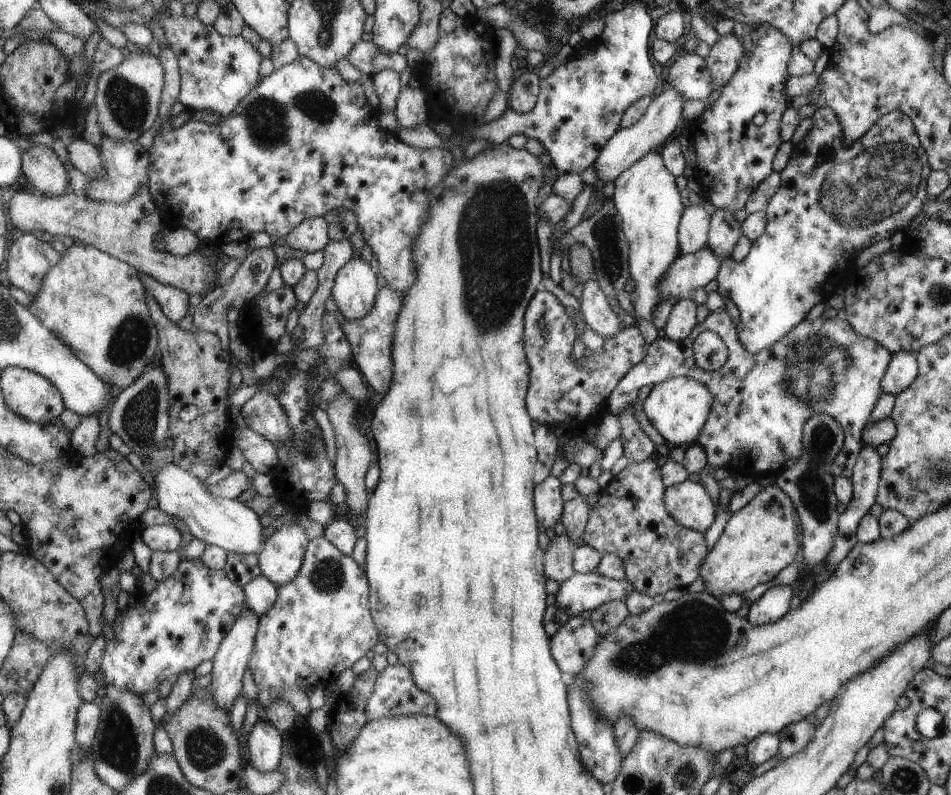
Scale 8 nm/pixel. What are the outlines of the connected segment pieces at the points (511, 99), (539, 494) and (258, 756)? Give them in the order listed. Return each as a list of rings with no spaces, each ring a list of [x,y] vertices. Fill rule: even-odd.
[[[523,72],[521,76],[512,81],[507,91],[508,106],[516,113],[529,112],[536,103],[538,82],[536,72]]]
[[[547,475],[533,488],[533,504],[536,505],[536,517],[545,529],[553,527],[555,522],[560,520],[563,503],[559,495],[561,485],[557,478]]]
[[[260,716],[245,740],[247,762],[261,772],[276,770],[281,756],[281,733],[269,721]]]

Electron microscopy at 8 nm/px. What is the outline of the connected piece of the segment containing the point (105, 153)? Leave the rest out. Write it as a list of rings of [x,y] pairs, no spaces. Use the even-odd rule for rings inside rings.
[[[102,134],[99,147],[100,155],[106,168],[105,176],[88,182],[86,193],[92,201],[114,202],[115,204],[128,203],[142,184],[148,182],[148,150],[132,141],[120,141]]]

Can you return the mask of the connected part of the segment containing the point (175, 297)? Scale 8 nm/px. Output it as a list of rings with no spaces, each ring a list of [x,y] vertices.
[[[142,274],[140,280],[143,281],[145,290],[160,304],[160,309],[171,321],[176,323],[187,314],[190,301],[186,292],[161,284],[149,275]]]

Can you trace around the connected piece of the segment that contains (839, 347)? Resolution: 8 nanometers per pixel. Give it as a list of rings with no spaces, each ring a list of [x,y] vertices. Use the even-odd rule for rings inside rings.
[[[719,308],[706,316],[705,320],[697,323],[694,329],[683,339],[672,341],[664,337],[656,337],[648,345],[648,354],[623,376],[613,387],[606,402],[606,413],[617,416],[625,407],[633,404],[637,390],[645,384],[659,384],[671,377],[683,377],[699,384],[704,384],[713,396],[711,410],[706,422],[697,435],[697,444],[702,446],[706,454],[706,464],[723,467],[729,472],[747,476],[753,480],[762,477],[775,477],[783,469],[790,467],[802,453],[801,435],[804,424],[816,413],[825,413],[833,417],[844,432],[840,451],[833,457],[828,473],[835,477],[852,475],[857,455],[866,444],[863,440],[863,430],[872,420],[872,408],[880,398],[881,379],[892,360],[892,353],[877,344],[876,340],[861,336],[845,320],[838,315],[833,320],[823,320],[817,317],[812,322],[801,321],[793,327],[784,338],[773,343],[769,348],[756,353],[747,352],[740,343],[736,325],[726,313],[725,308]],[[703,331],[717,334],[725,343],[727,358],[717,370],[701,370],[694,361],[692,344],[695,337]]]

